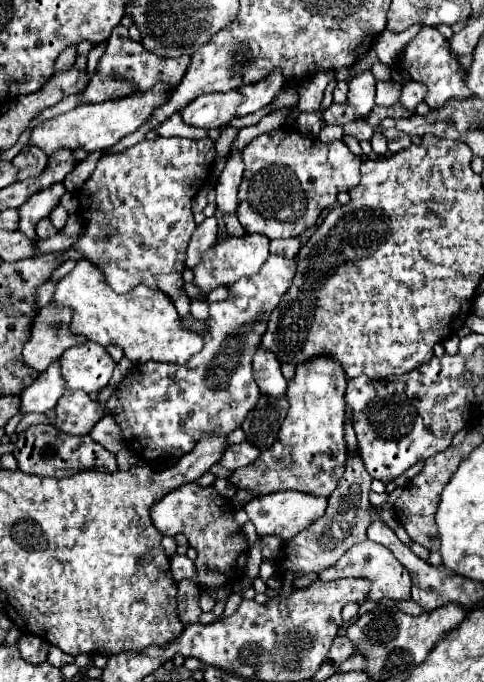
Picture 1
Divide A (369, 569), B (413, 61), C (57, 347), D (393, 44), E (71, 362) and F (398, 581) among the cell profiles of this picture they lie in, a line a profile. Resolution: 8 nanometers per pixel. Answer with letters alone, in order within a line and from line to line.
A F
B
C
D
E

